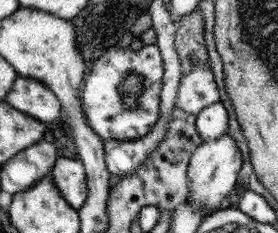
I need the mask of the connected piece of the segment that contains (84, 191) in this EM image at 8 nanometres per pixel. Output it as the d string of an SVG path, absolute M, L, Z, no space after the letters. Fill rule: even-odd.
M59 155L51 172L67 202L81 210L90 195L89 177L82 161Z

